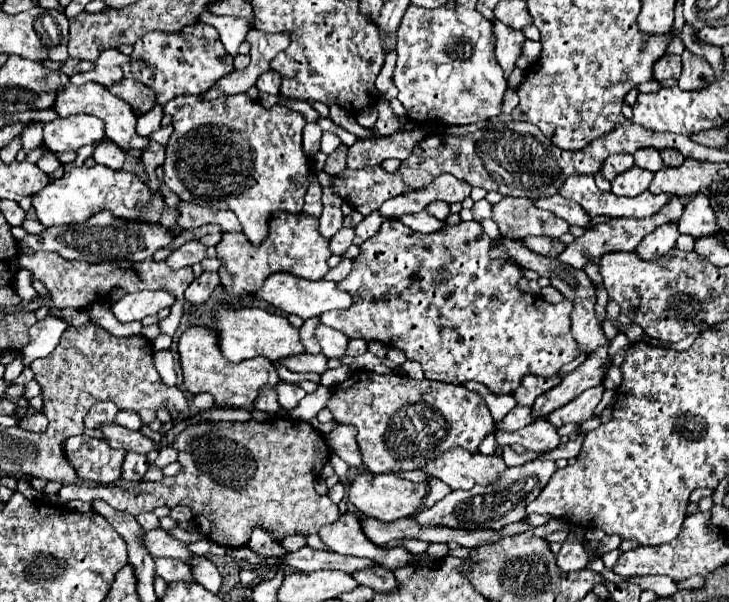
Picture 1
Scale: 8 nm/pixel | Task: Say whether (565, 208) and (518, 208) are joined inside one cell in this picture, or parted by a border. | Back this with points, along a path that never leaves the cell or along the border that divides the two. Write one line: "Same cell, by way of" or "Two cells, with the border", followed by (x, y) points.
Two cells, with the border (534, 200), (536, 208), (544, 209), (545, 211), (548, 211), (548, 214), (555, 215), (556, 218), (564, 219), (564, 222), (569, 223), (570, 226)

